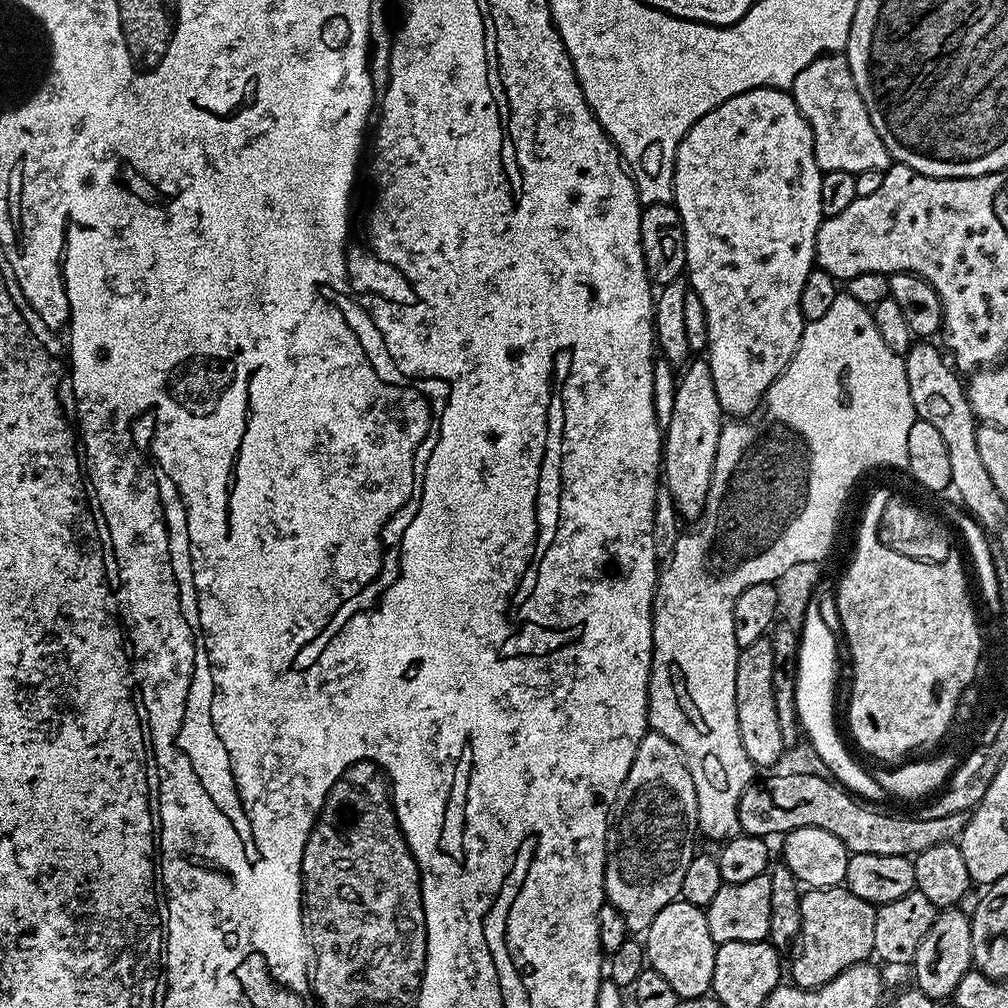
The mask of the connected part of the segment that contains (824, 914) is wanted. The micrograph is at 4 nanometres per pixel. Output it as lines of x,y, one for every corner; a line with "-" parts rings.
846,886
808,888
800,897
800,905
802,926
790,976
796,987
820,988
842,974
842,970
865,963
873,955
877,905
858,898

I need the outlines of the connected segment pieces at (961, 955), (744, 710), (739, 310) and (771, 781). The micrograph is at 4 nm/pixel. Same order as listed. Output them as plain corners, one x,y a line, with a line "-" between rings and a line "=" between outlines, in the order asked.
958,907
937,911
930,930
926,930
926,938
922,938
918,946
918,954
914,954
910,965
916,971
915,987
921,988
930,999
943,1002
956,991
958,982
970,971
973,971
971,950
970,917
=
765,638
740,649
734,674
734,702
738,734
742,734
742,746
750,762
757,769
778,763
786,749
782,742
782,729
778,727
778,709
774,706
774,646
771,639
=
755,88
746,90
710,110
690,126
690,130
682,138
676,151
676,173
672,179
674,203
678,214
682,218
682,226
686,234
686,279
691,291
702,298
702,306
706,306
708,319
708,347
706,359
712,377
714,390
718,390
720,409
732,418
747,418
761,407
764,395
770,386
786,370
790,358
798,350
798,342
804,333
805,319
800,309
802,286
806,278
812,273
816,264
816,235
820,229
820,222
824,219
822,210
822,184
823,175
814,154
814,138
806,118
798,110
791,95
783,88
=
799,771
788,772
785,776
768,776
765,780
757,779
748,785
738,802
738,822
743,835
773,838
814,826
818,830
830,830
838,842
847,846
849,853
914,858
922,854
922,850
930,850
930,846
955,841
968,825
968,816
962,812
946,814
946,818
922,818
919,814
895,816
892,812
879,812
876,809
879,807
869,806
854,798
847,788
840,787
828,776

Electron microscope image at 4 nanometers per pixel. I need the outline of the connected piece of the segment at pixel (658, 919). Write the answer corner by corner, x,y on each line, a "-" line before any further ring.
683,898
671,900
650,922
646,937
647,963
658,974
662,974
666,982
670,982
676,996
681,1000
689,1000
711,993
718,946
710,934
710,922
705,909
686,902

